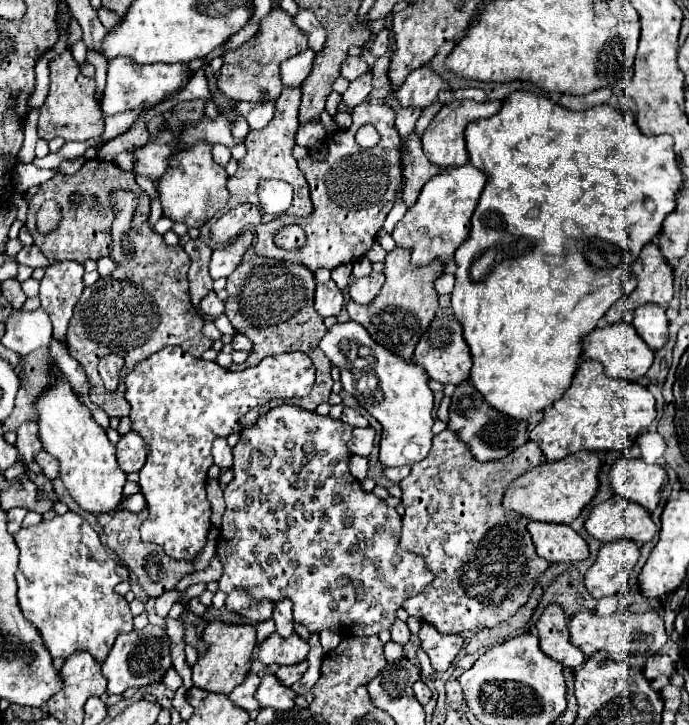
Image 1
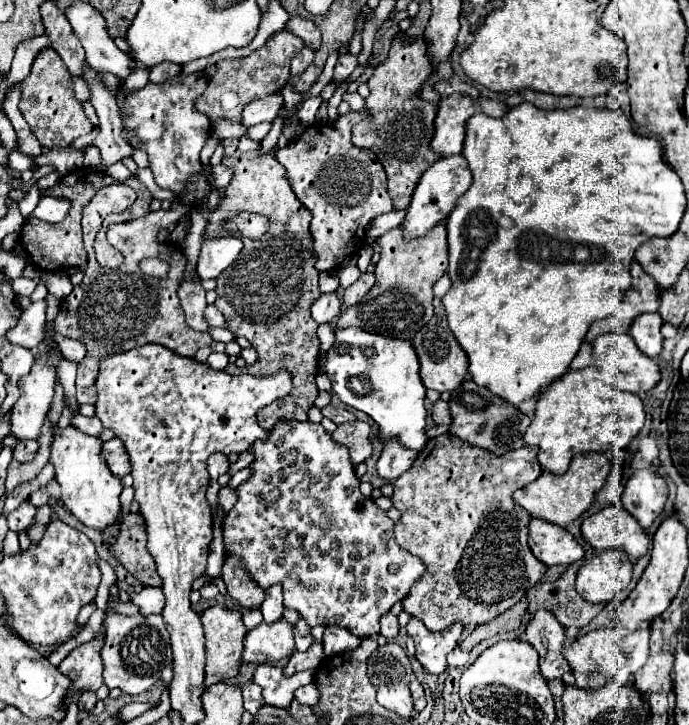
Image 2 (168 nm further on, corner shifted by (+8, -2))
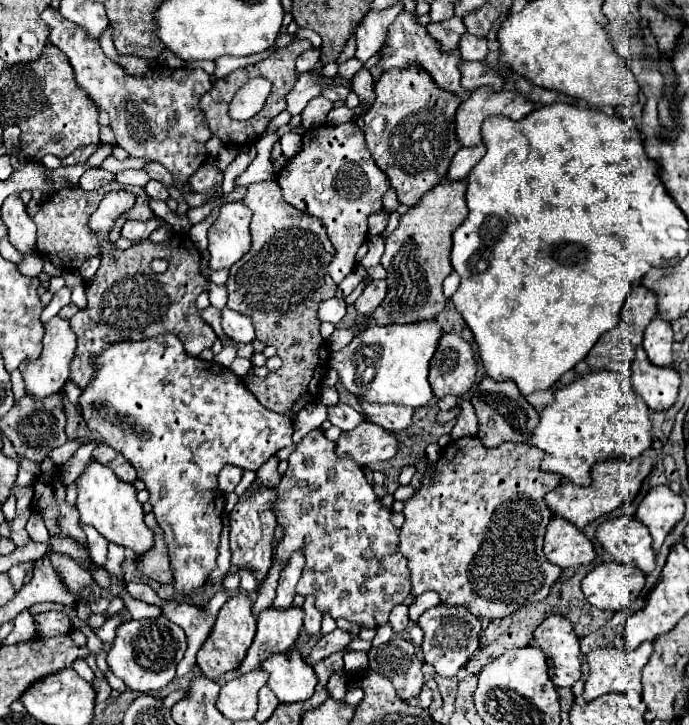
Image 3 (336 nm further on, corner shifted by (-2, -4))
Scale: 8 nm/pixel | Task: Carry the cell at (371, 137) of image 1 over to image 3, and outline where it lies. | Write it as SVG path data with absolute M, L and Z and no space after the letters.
M420 65L386 71L376 83L374 93L376 99L364 115L368 149L376 165L388 175L398 201L414 207L424 193L444 179L450 159L460 149L454 135L454 113L462 97L440 89Z

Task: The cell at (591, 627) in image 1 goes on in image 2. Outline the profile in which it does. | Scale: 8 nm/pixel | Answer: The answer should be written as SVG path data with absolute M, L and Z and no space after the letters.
M612 627L612 629L590 631L582 637L568 641L568 645L564 647L564 657L572 667L572 673L576 677L576 687L598 689L608 681L626 685L630 677L646 663L648 639L650 639L650 631L624 633L620 627Z

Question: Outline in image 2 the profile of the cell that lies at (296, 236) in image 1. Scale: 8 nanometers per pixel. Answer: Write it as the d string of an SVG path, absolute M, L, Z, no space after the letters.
M258 149L252 153L236 151L230 157L224 155L222 163L234 171L234 177L224 189L222 207L209 217L204 239L230 234L231 231L223 228L224 221L243 211L270 219L270 231L266 231L262 239L242 237L242 253L230 269L222 271L218 277L218 299L214 303L226 317L228 329L240 337L246 337L258 351L258 363L246 365L244 369L226 369L226 373L248 373L262 377L282 369L290 371L294 377L294 391L290 391L286 399L278 399L258 411L258 423L270 431L282 419L306 421L308 409L314 405L318 395L316 373L320 341L316 337L318 323L310 317L310 307L318 299L320 289L318 271L314 269L314 241L310 235L312 215L296 199L284 177L286 171L274 155L260 155Z

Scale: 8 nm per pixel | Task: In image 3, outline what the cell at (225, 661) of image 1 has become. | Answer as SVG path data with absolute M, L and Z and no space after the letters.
M244 593L230 597L222 605L208 639L204 641L202 649L198 651L198 667L202 669L202 673L208 679L218 681L222 675L226 675L230 671L236 671L240 667L242 659L246 657L246 651L248 651L248 647L254 639L254 633L256 633L256 619L252 617L250 607L252 607L252 601Z

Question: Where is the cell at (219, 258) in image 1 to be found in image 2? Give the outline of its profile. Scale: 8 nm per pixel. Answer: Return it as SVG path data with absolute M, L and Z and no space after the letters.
M210 237L204 239L198 257L198 275L202 279L216 279L240 253L242 241L238 237Z

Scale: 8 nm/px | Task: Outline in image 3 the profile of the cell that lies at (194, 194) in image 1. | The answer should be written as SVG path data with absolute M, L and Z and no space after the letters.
M46 7L42 19L50 27L50 43L62 49L70 59L76 83L98 105L98 109L108 111L116 143L130 157L162 163L172 173L174 183L182 187L208 157L206 141L212 133L198 101L212 87L210 75L202 69L168 69L166 65L158 65L154 75L146 75L144 79L130 77L120 65L102 53L98 41L86 37L84 31L64 19L58 9Z

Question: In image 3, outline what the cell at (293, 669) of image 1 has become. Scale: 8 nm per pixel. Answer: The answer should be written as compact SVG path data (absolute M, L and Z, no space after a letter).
M336 629L336 631L332 631L330 635L324 635L324 637L314 645L312 653L306 657L306 663L312 667L314 663L322 661L324 657L328 657L328 655L340 651L340 649L346 649L346 645L348 645L350 641L352 641L352 635Z

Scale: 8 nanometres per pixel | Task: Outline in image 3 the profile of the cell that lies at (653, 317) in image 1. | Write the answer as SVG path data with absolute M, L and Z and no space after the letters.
M656 317L644 331L642 347L648 353L648 359L660 367L672 365L672 327L668 321Z

